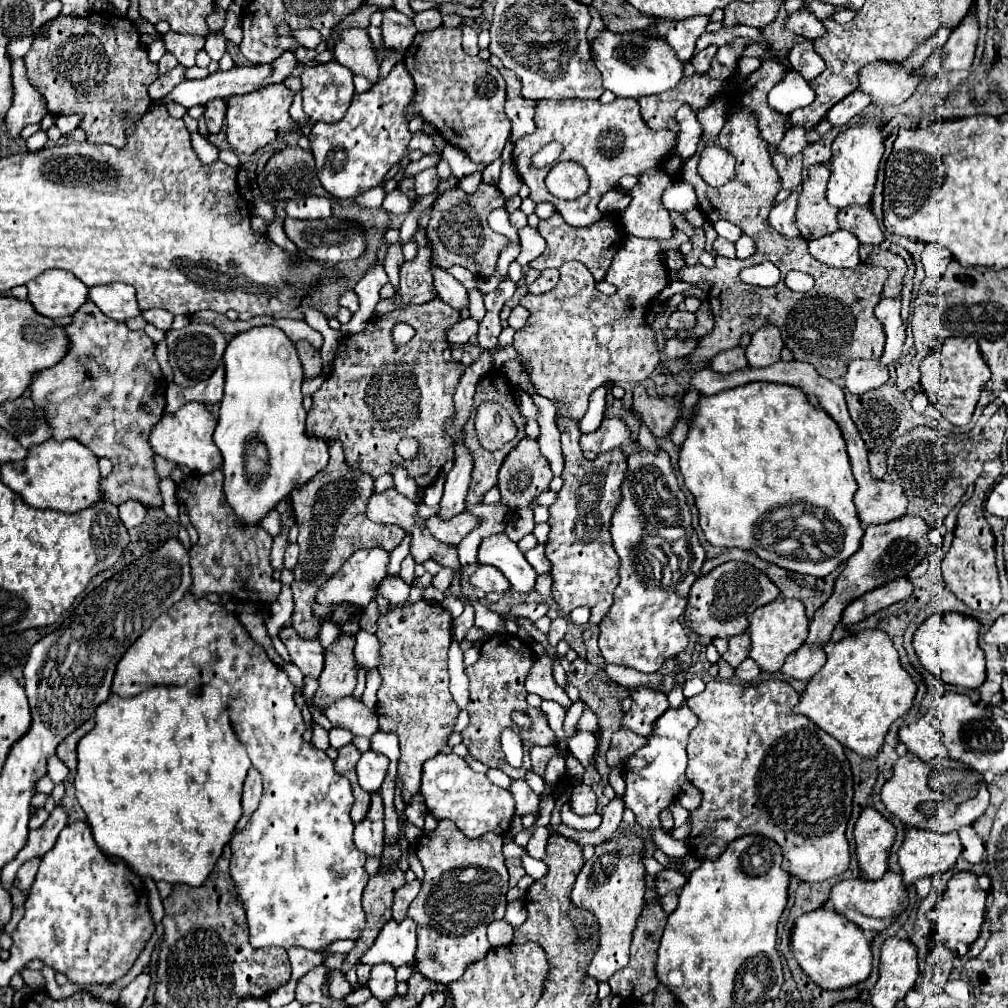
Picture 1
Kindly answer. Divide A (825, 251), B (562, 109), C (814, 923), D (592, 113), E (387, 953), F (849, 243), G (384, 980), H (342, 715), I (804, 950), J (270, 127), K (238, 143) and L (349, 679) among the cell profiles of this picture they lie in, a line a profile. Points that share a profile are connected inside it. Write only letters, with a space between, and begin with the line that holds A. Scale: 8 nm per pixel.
A F
B D
C I
E
G
H
J K
L

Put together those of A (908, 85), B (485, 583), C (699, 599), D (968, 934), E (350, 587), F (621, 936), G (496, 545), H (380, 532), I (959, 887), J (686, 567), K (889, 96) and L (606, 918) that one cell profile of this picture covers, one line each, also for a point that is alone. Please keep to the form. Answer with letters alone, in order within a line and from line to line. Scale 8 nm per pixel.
A K
B
C
D I
E
F L
G
H
J

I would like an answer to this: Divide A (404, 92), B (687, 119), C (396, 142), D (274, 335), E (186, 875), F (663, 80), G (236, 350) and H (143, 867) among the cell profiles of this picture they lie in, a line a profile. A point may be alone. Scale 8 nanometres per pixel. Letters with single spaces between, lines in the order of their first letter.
A C
B
D G
E H
F

